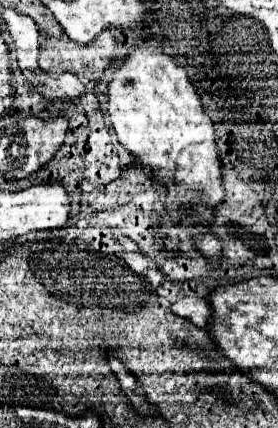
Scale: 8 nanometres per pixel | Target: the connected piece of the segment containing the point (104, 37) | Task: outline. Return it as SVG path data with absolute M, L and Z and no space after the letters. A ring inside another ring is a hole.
M104 30L100 32L92 42L88 44L76 44L74 40L66 38L66 34L62 34L60 38L54 38L54 36L48 36L48 34L40 34L40 68L44 68L46 72L62 72L62 70L68 70L68 72L76 72L84 82L88 80L100 80L100 74L106 66L112 64L112 60L116 58L114 54L114 48L116 48L116 42L114 42L114 36L110 30Z

